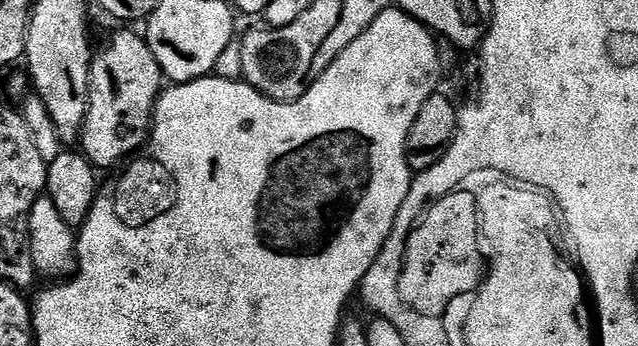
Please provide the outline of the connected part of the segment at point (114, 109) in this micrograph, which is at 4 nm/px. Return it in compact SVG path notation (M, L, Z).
M115 32L108 38L107 45L91 58L87 113L81 133L81 151L90 164L99 170L111 168L118 160L126 161L146 145L155 103L164 87L161 66L140 33L138 36L135 32Z

